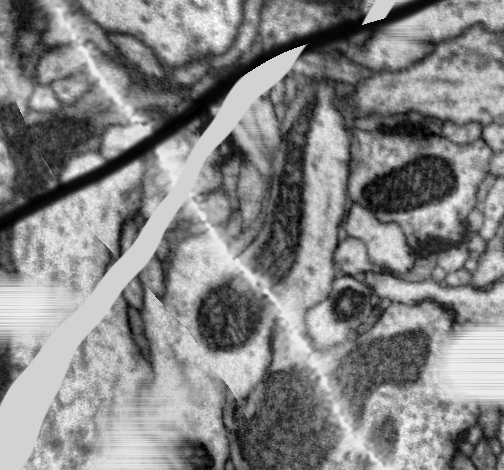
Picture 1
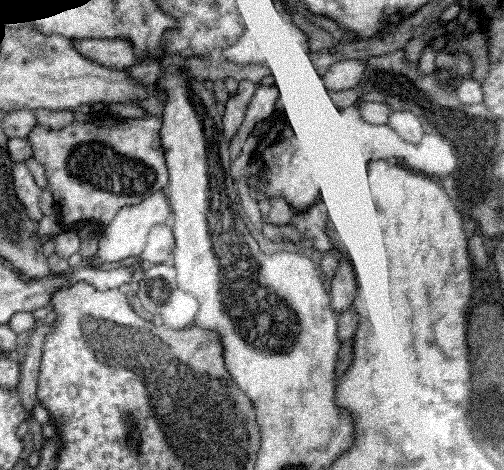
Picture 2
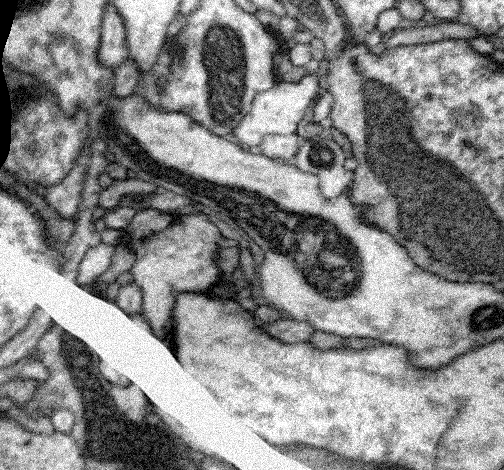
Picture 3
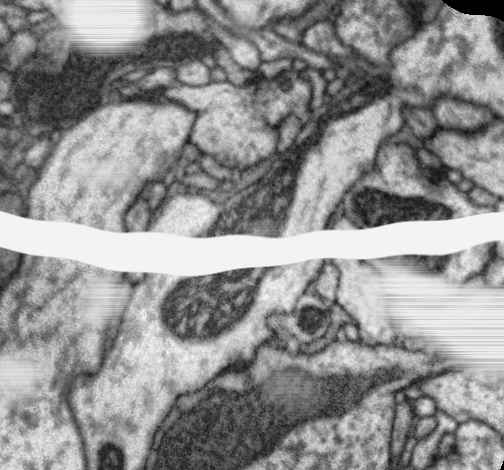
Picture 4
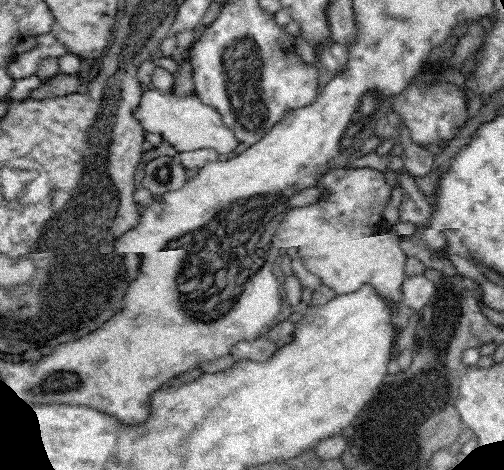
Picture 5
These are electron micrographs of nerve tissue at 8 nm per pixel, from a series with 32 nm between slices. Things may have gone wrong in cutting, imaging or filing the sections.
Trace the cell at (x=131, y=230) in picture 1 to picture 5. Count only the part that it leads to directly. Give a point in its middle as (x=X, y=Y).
(x=260, y=350)

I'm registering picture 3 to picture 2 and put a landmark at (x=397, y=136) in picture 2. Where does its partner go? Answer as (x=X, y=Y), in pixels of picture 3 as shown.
(x=149, y=320)

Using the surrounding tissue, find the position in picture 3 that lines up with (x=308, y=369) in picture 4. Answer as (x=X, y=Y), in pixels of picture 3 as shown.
(x=364, y=144)

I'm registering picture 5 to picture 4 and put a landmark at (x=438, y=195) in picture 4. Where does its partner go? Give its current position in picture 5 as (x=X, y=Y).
(x=268, y=47)

